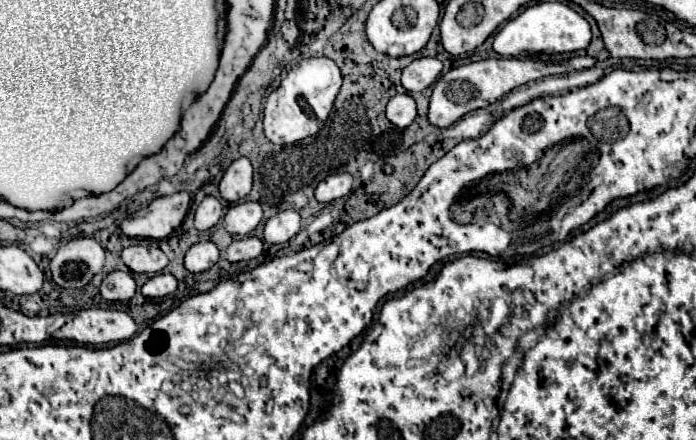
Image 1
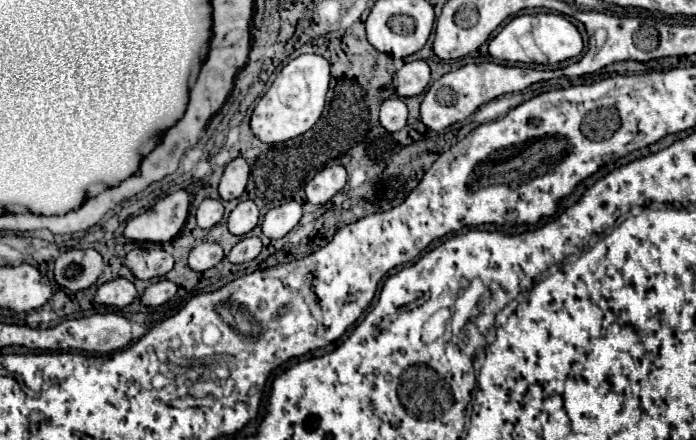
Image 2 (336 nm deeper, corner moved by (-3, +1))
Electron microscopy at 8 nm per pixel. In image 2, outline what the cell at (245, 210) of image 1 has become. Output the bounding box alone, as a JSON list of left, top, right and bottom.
[228,200,260,236]

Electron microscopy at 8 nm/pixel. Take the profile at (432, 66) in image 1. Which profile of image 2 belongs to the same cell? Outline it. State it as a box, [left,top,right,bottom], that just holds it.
[394,60,430,98]

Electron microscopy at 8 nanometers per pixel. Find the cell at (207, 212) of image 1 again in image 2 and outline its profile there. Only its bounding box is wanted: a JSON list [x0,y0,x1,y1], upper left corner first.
[196,198,224,228]

